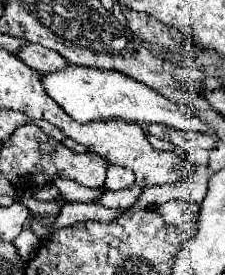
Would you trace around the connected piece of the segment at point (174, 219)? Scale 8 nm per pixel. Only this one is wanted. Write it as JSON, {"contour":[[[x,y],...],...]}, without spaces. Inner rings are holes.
{"contour":[[[167,201],[157,207],[157,213],[167,225],[181,225],[197,217],[199,205],[191,205],[187,201]]]}

